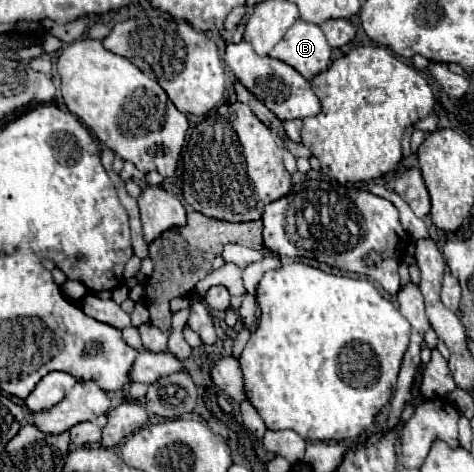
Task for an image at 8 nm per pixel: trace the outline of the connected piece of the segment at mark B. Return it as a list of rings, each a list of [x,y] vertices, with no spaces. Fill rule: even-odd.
[[[300,19],[270,51],[270,57],[288,63],[306,79],[312,79],[314,75],[326,71],[332,63],[330,45],[322,29],[314,23],[306,23]]]

